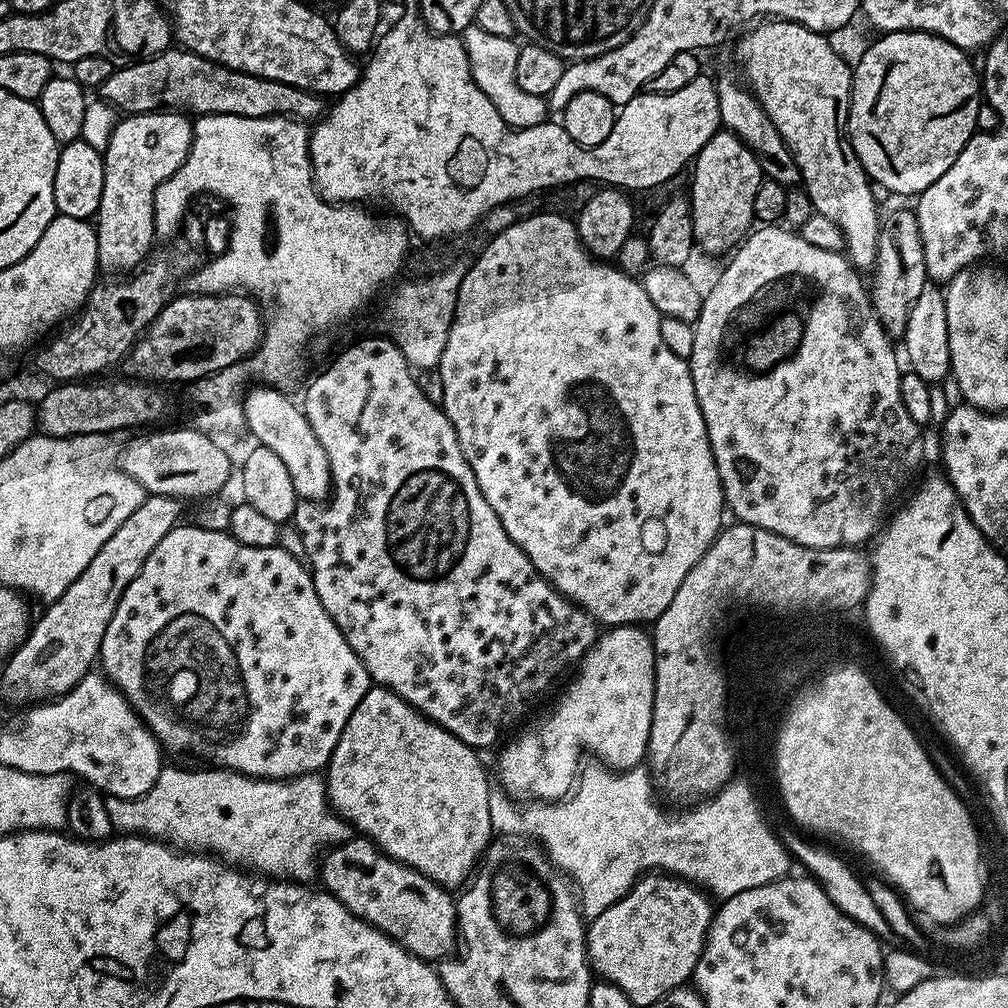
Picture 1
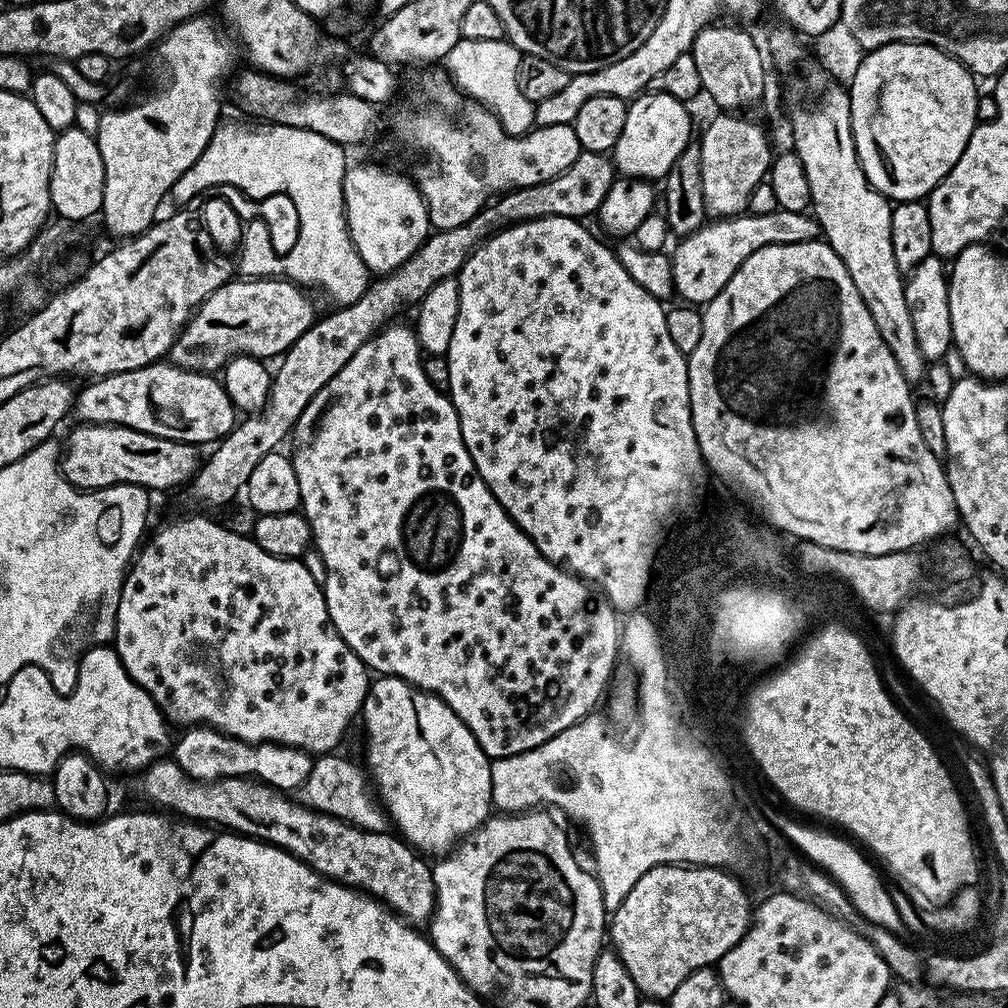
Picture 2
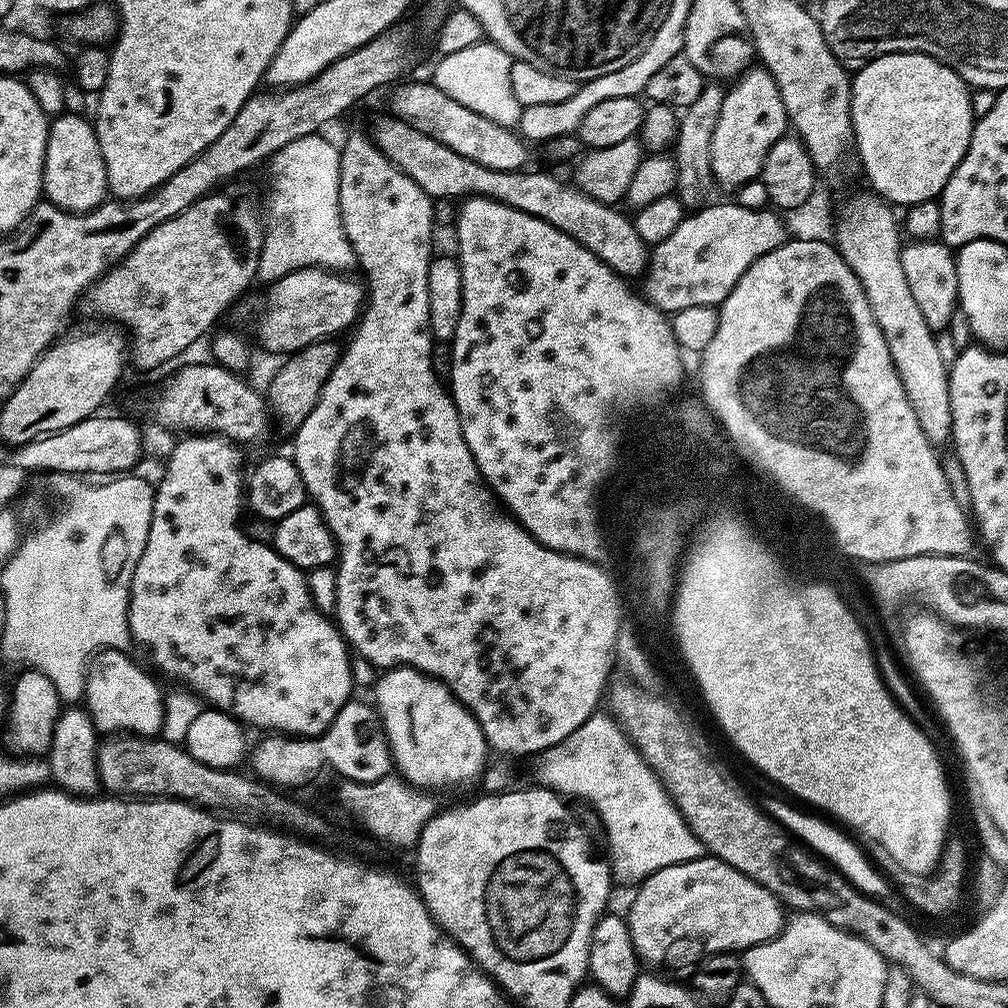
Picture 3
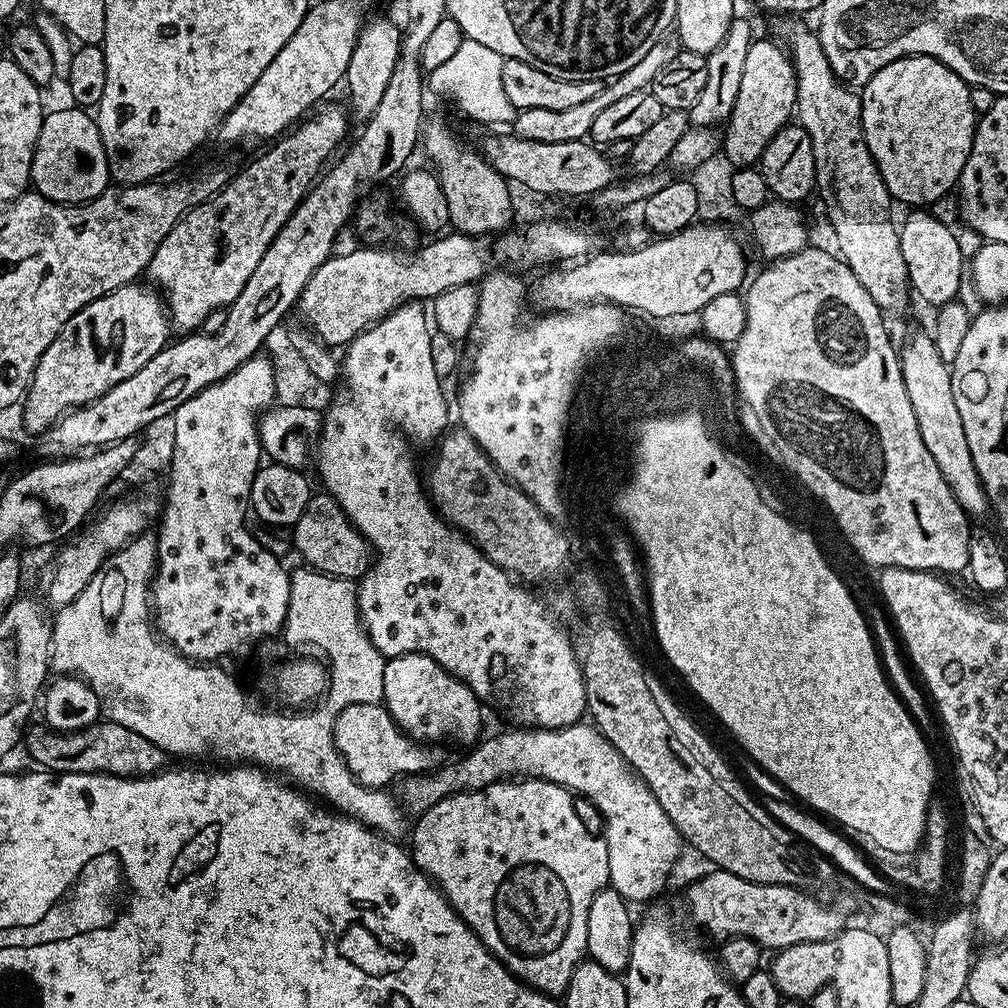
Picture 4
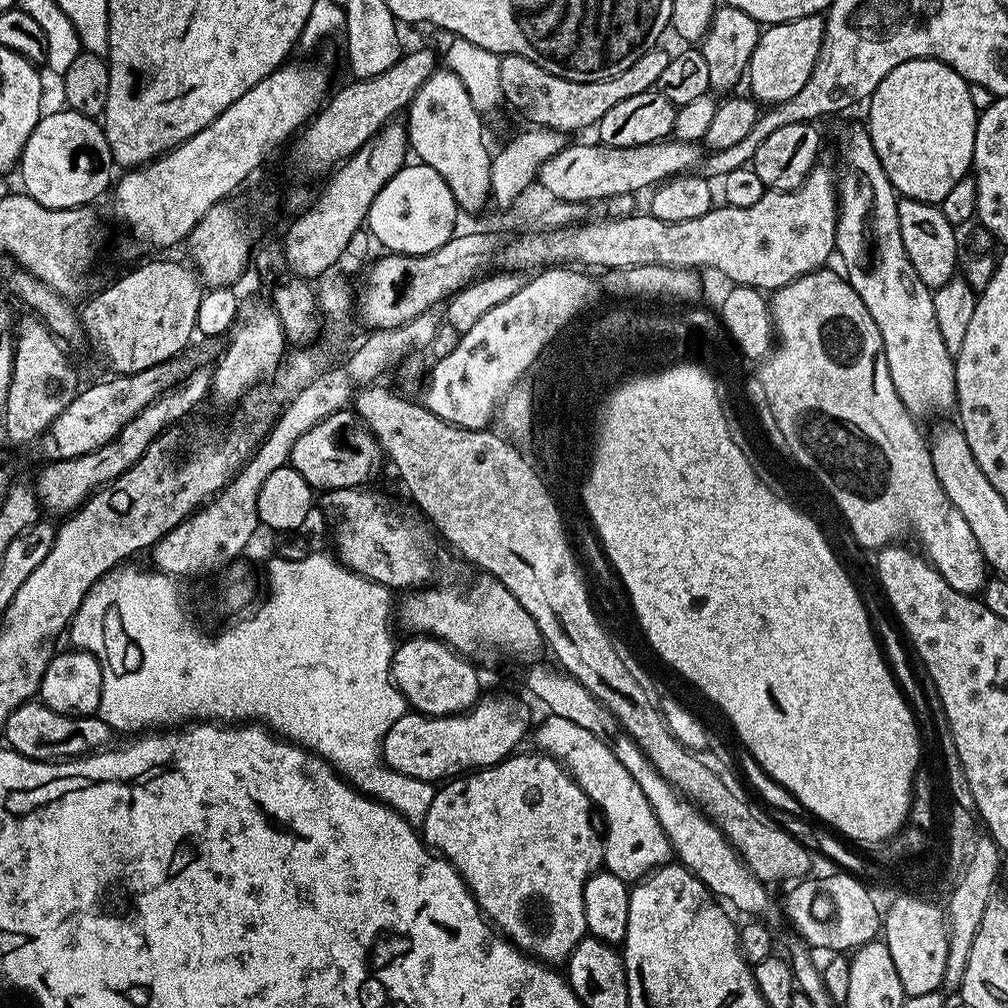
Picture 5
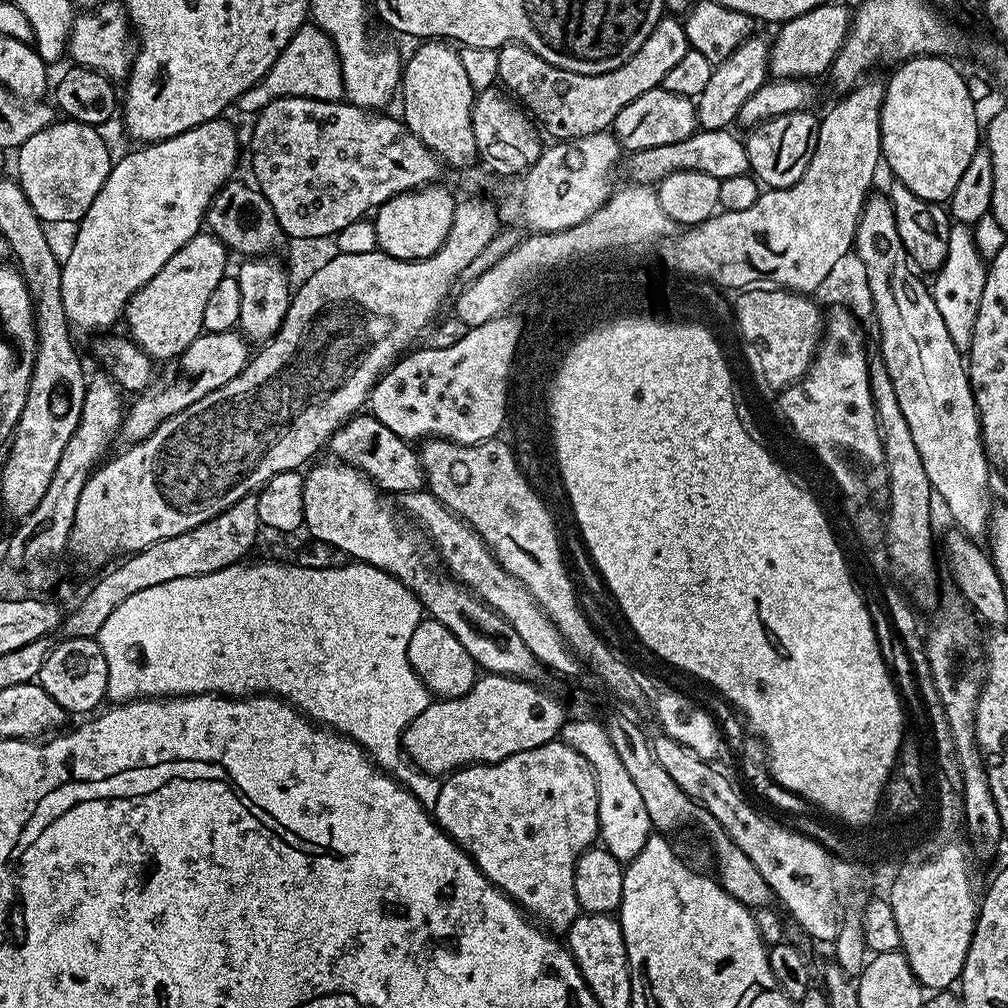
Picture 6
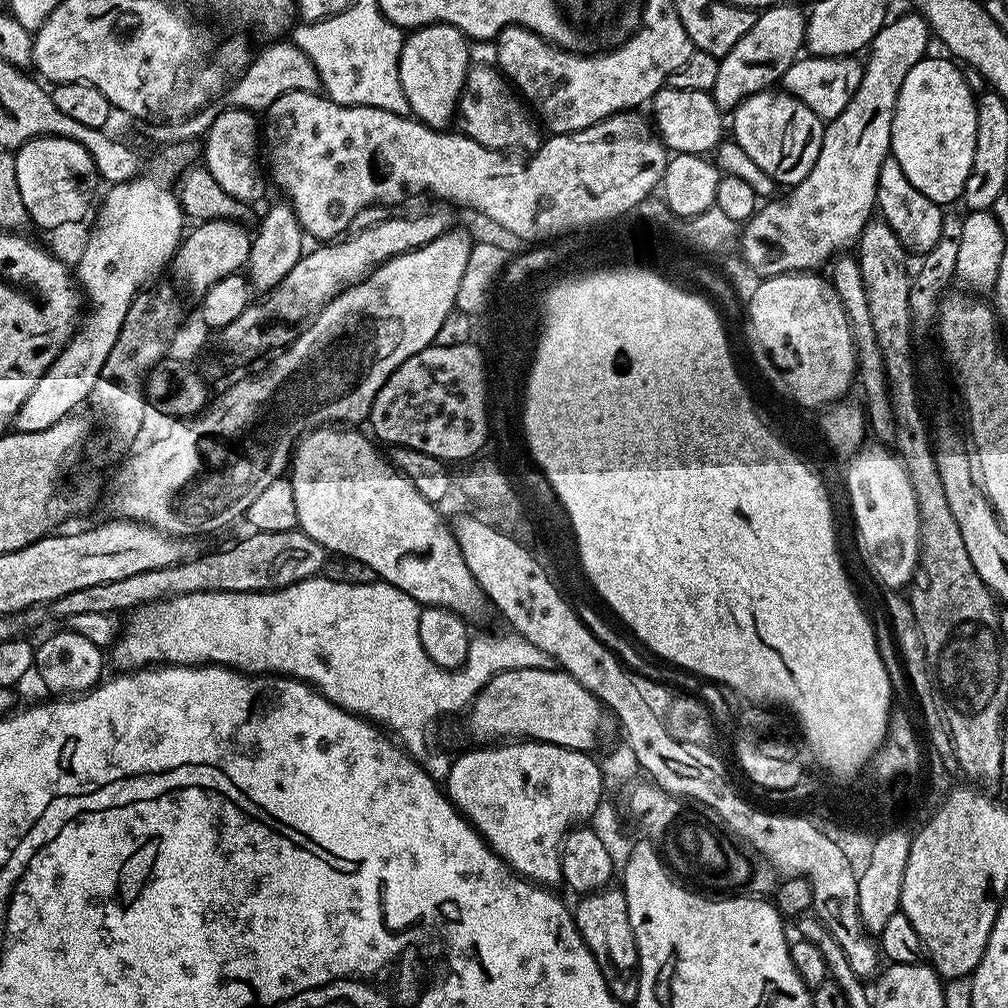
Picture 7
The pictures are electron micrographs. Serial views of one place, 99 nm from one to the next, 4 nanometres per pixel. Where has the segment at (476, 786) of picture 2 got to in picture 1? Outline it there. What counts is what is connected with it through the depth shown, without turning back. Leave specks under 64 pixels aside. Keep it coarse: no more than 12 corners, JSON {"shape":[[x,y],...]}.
{"shape":[[389,688],[358,702],[328,803],[456,890],[494,840],[477,749]]}

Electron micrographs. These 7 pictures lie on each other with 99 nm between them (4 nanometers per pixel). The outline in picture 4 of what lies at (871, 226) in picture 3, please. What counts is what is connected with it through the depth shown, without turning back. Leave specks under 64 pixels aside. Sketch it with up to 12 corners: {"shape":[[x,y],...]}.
{"shape":[[927,331],[898,355],[906,395],[946,486],[987,513],[950,366]]}

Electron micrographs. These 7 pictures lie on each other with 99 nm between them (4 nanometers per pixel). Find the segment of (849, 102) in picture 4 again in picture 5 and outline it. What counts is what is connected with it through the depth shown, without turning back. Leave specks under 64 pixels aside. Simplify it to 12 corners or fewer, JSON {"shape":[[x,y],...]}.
{"shape":[[867,127],[836,136],[836,252],[902,406],[951,409],[956,365]]}

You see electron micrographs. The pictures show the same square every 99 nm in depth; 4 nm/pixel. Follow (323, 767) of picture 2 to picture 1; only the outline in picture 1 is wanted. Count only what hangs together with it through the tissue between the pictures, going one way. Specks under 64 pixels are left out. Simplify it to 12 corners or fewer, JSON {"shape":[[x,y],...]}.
{"shape":[[166,766],[113,829],[308,882],[354,829],[323,775]]}

